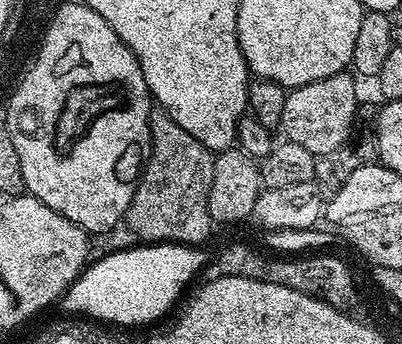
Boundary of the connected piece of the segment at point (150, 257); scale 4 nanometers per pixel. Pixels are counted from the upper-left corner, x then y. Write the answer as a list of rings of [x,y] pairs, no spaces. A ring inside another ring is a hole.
[[[159,243],[150,246],[136,246],[129,250],[119,250],[106,254],[106,259],[101,259],[97,264],[86,266],[85,270],[77,276],[72,285],[70,285],[64,296],[63,304],[69,311],[78,311],[78,316],[91,317],[94,315],[97,319],[102,319],[105,323],[122,323],[125,327],[137,327],[140,323],[143,325],[153,325],[160,315],[165,315],[169,311],[169,306],[173,302],[182,298],[181,290],[189,283],[189,278],[193,274],[200,272],[203,267],[203,260],[196,246],[178,245],[175,243]]]

